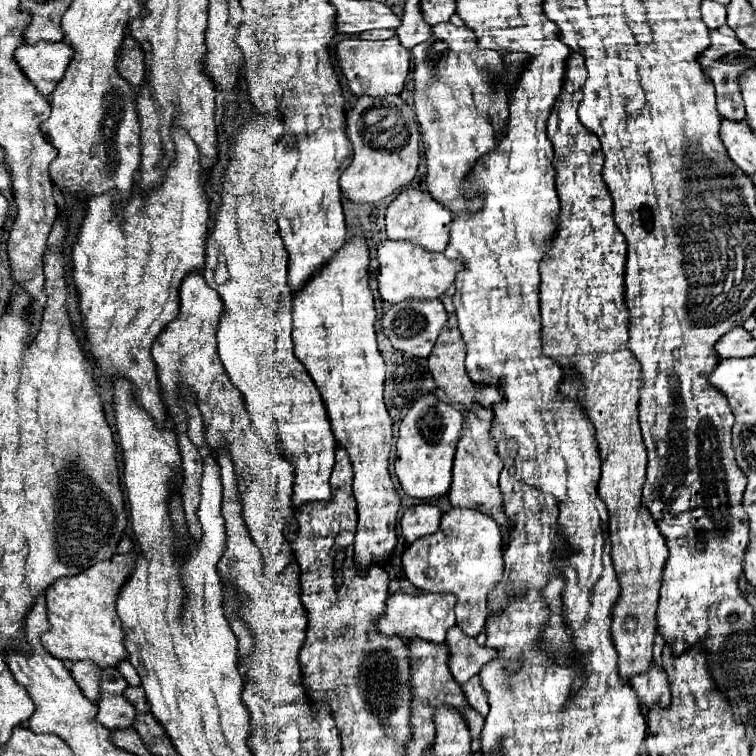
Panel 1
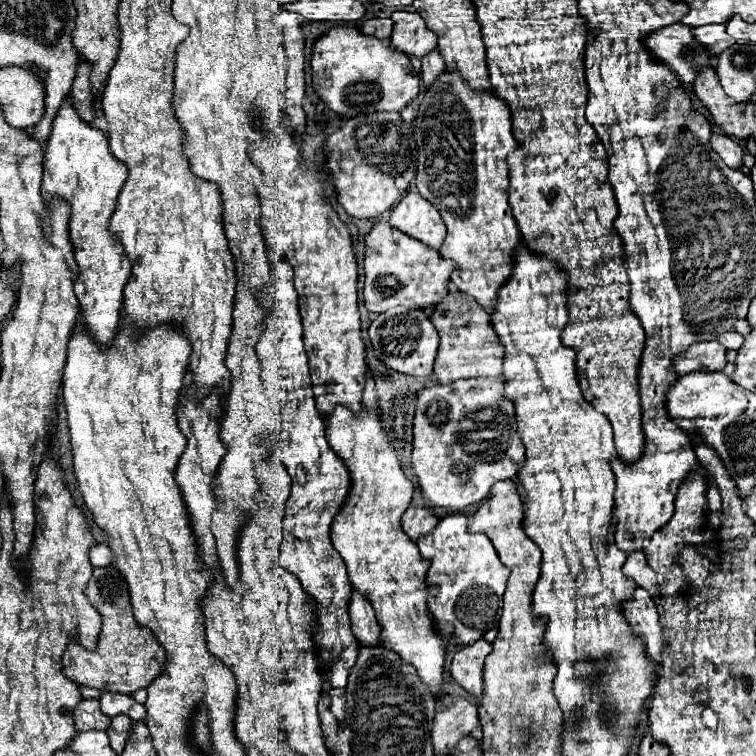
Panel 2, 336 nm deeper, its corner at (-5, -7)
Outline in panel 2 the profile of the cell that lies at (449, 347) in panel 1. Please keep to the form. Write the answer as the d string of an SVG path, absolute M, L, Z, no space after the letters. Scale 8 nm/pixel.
M462 293L458 297L448 295L436 305L434 315L430 317L440 335L438 357L434 361L434 375L438 383L454 383L458 379L472 377L498 377L502 371L502 349L496 343L496 333L488 323L490 313L470 295Z

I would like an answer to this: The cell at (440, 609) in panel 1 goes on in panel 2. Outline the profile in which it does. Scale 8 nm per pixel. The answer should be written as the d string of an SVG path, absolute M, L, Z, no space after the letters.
M354 591L348 611L350 611L350 621L352 621L352 633L356 635L356 639L362 645L380 645L382 643L380 625L374 617L374 609L370 601L358 591Z

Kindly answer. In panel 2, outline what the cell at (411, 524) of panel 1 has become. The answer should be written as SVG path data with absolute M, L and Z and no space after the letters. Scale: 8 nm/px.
M408 507L402 515L402 529L412 541L432 533L436 525L438 517L428 507Z

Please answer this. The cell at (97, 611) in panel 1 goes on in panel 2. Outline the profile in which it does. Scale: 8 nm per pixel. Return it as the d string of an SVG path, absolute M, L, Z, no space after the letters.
M112 565L94 569L86 595L102 615L102 631L94 649L98 657L90 657L88 649L66 649L62 655L62 673L74 683L88 685L98 691L132 695L136 689L148 687L164 671L166 651L158 643L156 635L152 635L152 629L134 619L124 577Z

